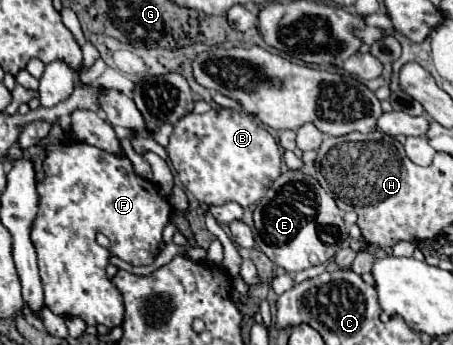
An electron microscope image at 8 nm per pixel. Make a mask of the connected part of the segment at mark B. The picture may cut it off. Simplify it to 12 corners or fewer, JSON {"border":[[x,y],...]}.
{"border":[[189,113],[169,161],[197,201],[255,205],[281,175],[247,113]]}

